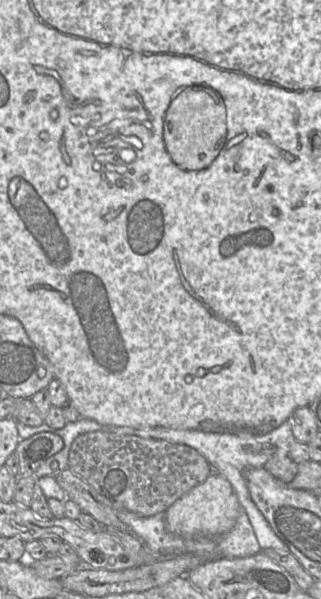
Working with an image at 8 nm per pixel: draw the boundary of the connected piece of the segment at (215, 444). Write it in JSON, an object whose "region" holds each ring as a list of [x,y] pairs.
{"region":[[[80,418],[74,422],[67,422],[66,425],[60,429],[52,428],[45,423],[39,426],[17,423],[17,430],[21,439],[27,439],[41,432],[51,432],[60,436],[63,440],[63,449],[45,461],[35,472],[34,478],[36,480],[43,476],[54,476],[60,471],[69,468],[68,457],[73,441],[78,436],[88,432],[103,431],[117,435],[137,436],[144,439],[164,440],[170,443],[189,446],[207,460],[214,472],[228,480],[236,493],[241,510],[243,510],[249,518],[261,550],[273,550],[280,556],[288,556],[291,554],[288,547],[276,536],[263,514],[251,499],[245,480],[246,471],[249,469],[265,467],[267,462],[272,458],[289,455],[291,445],[296,440],[288,422],[282,423],[278,428],[264,435],[210,433],[199,430],[172,429],[166,427],[135,429],[128,426],[103,425],[86,418]]]}

